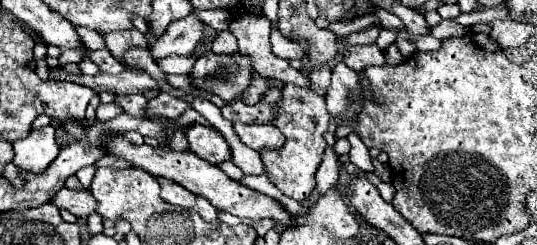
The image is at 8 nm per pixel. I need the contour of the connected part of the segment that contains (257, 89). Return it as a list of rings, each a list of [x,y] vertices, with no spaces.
[[[255,78],[255,80],[251,80],[251,84],[249,84],[249,88],[247,88],[247,92],[245,94],[241,94],[239,98],[243,98],[243,100],[247,100],[247,104],[255,104],[255,100],[259,100],[259,96],[271,86],[271,84],[275,84],[275,86],[279,86],[279,88],[283,88],[283,82],[273,82],[273,80],[263,80],[263,78]]]

